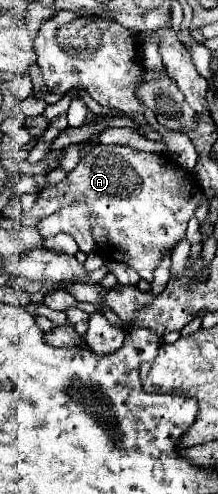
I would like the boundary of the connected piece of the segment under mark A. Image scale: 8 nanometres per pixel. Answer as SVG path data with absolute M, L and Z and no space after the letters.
M95 144L67 178L59 184L47 184L37 193L33 208L23 212L19 222L23 226L37 226L39 218L49 216L75 200L89 206L93 214L93 238L101 252L109 260L129 264L141 278L151 282L161 254L185 236L187 222L193 218L195 208L201 202L201 190L193 174L173 160L169 164L161 154L141 152L119 144L107 148L105 144Z

